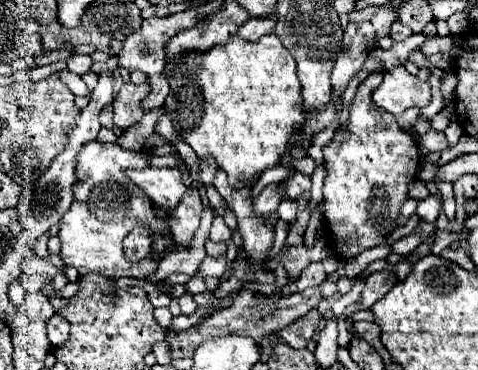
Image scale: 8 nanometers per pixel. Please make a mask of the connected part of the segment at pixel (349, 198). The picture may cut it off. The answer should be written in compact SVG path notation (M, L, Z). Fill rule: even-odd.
M375 70L359 84L353 102L349 104L347 126L339 130L329 144L323 146L325 168L327 168L325 186L323 186L323 200L325 200L323 216L329 230L329 244L343 258L353 258L367 248L385 244L385 236L393 232L393 228L397 228L395 220L399 208L407 200L407 186L411 180L417 178L417 170L419 170L421 158L413 136L403 128L399 128L397 118L393 114L379 110L371 102L371 90L375 90L375 86L379 86L381 80L383 80L383 72Z

